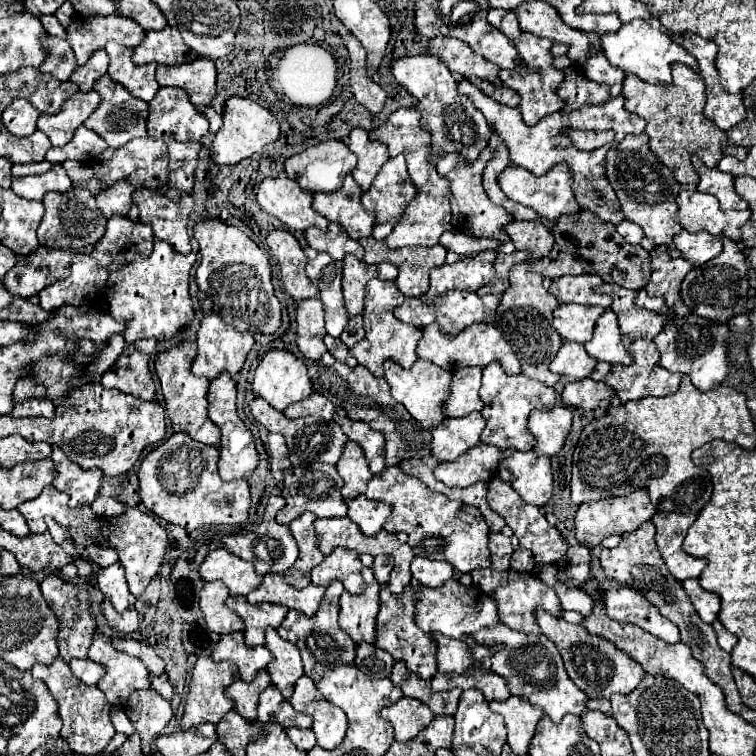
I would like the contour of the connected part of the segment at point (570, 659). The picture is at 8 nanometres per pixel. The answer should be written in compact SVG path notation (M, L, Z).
M535 612L537 624L541 628L541 634L545 634L551 642L555 642L569 678L589 696L589 698L609 698L611 694L629 694L633 692L639 682L643 680L645 672L641 664L631 660L625 652L621 652L613 642L591 636L583 624L569 624L563 618L551 616L549 612Z

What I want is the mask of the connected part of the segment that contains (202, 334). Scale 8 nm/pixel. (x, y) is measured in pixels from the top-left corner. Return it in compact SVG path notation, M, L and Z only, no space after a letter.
M209 308L209 310L205 310L205 316L201 320L201 328L197 332L197 356L193 360L191 372L213 380L215 376L219 376L225 370L231 374L231 378L235 378L239 374L239 370L243 368L243 362L245 362L251 346L253 346L251 332L239 332L237 328L231 328L229 324L225 324L221 320L221 316L217 312L213 312Z

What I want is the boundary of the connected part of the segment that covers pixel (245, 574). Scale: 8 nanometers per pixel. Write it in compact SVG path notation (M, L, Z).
M225 548L209 552L203 564L199 566L199 574L205 582L221 580L229 588L231 596L247 596L263 580L261 576L255 574L253 564L233 556Z

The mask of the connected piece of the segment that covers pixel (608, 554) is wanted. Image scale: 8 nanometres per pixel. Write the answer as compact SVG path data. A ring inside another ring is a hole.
M645 522L635 532L623 534L623 540L621 540L621 544L617 548L603 550L601 552L601 566L603 566L605 576L613 578L617 582L623 582L623 584L627 584L633 590L639 590L653 606L659 608L659 612L665 618L669 618L673 624L677 624L679 630L681 630L681 642L691 648L693 658L703 662L705 674L723 690L725 700L727 700L727 708L733 714L739 714L739 716L747 718L751 724L755 724L753 718L749 718L747 714L741 714L745 710L745 704L741 702L741 696L739 696L739 692L735 688L735 682L733 682L731 662L729 662L731 656L719 648L717 636L715 636L711 624L703 622L699 618L699 614L695 612L695 608L691 608L691 602L689 602L683 586L665 568L665 562L661 560L661 554L659 554L657 546L655 546L653 536L655 536L655 526L651 522Z

